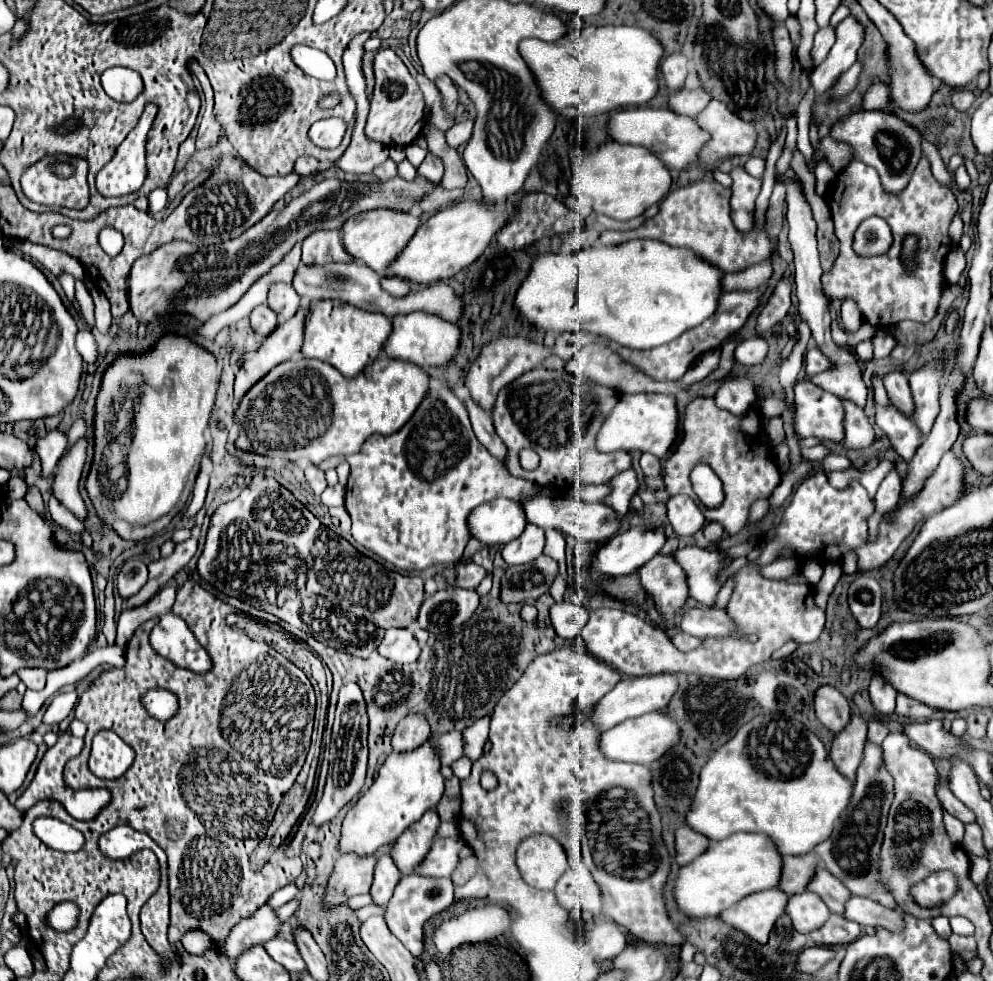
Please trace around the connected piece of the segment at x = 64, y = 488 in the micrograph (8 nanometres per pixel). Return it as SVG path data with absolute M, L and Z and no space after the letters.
M79 440L65 458L61 458L57 470L55 470L55 480L53 480L53 494L59 498L63 506L67 506L79 520L85 518L85 504L79 494L79 478L83 470L83 460L85 460L85 448L87 442Z

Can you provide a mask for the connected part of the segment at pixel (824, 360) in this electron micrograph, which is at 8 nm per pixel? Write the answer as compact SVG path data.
M819 348L807 350L803 364L807 376L815 376L815 374L821 374L821 372L827 372L829 368L833 368L833 360L829 360L829 356L825 356Z

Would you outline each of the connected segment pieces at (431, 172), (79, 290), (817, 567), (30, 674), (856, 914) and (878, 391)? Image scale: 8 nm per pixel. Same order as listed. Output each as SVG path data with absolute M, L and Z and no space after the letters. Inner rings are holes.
M427 154L427 158L423 160L423 164L417 168L417 174L421 176L427 176L427 180L431 182L439 182L443 178L443 172L445 172L445 166L443 166L443 160L435 154Z
M81 280L75 282L75 298L77 298L77 302L79 302L79 308L81 308L83 318L87 320L87 326L93 328L93 324L95 324L95 322L93 322L93 300L91 300L89 290L85 288L85 284L83 284Z
M807 560L807 562L803 564L803 568L801 568L801 574L807 578L807 582L809 582L811 586L815 586L815 584L819 582L821 574L823 574L823 564L817 562L817 560Z
M23 668L17 672L21 682L31 690L43 690L45 674L47 674L47 670L41 670L41 668Z
M851 896L851 900L847 900L847 908L845 908L843 916L861 926L883 926L889 930L895 930L895 928L899 930L903 924L901 910L885 908L877 902L861 898L861 896Z
M877 377L873 378L873 388L874 388L874 399L879 405L888 405L889 398L883 382L879 380Z

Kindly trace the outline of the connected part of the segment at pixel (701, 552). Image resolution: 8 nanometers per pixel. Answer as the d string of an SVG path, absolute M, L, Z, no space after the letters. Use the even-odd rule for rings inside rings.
M699 546L679 548L671 556L677 560L677 564L683 568L683 572L687 576L689 596L705 606L713 606L715 596L721 588L719 582L715 580L717 568L721 568L729 560L723 560L717 550L709 552Z

